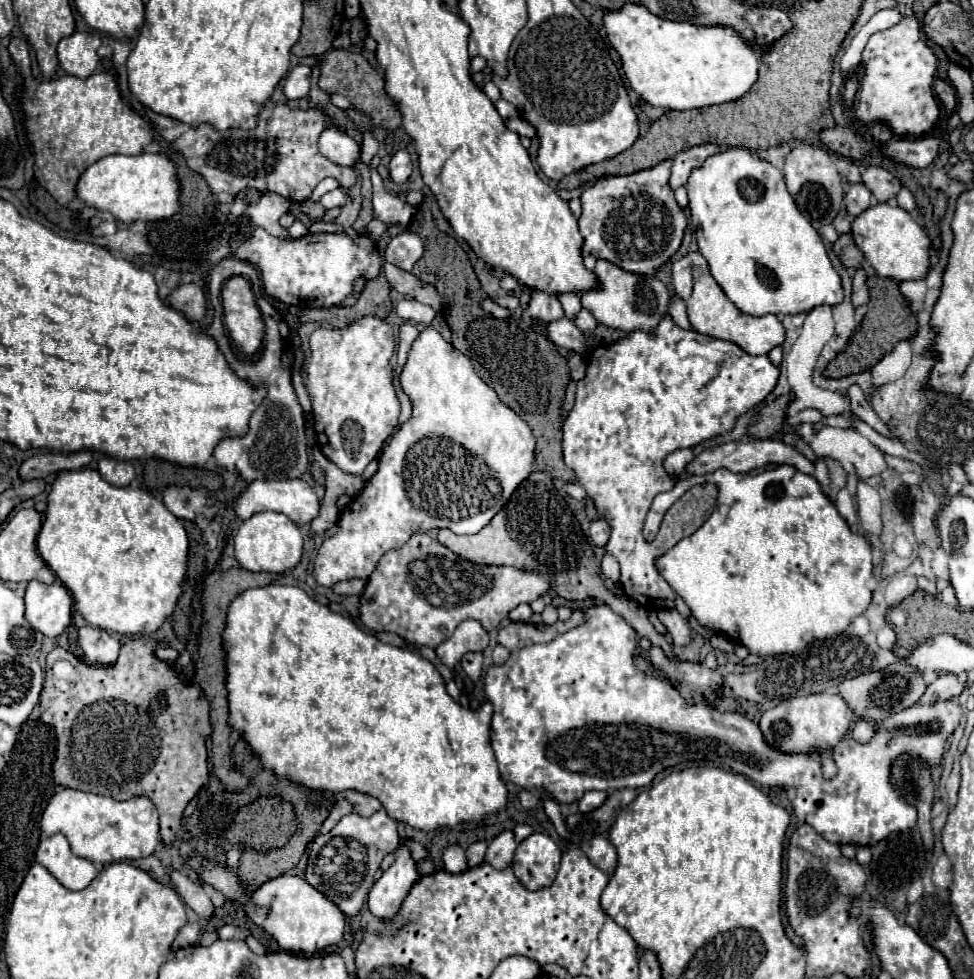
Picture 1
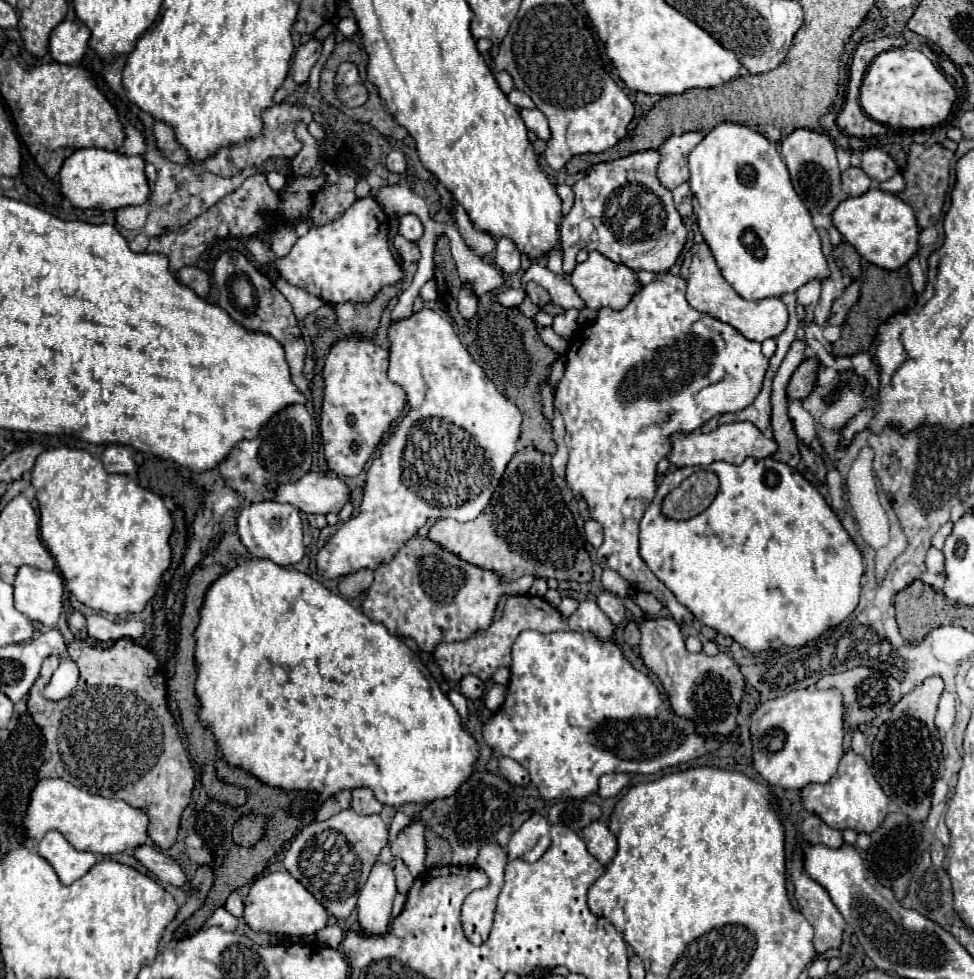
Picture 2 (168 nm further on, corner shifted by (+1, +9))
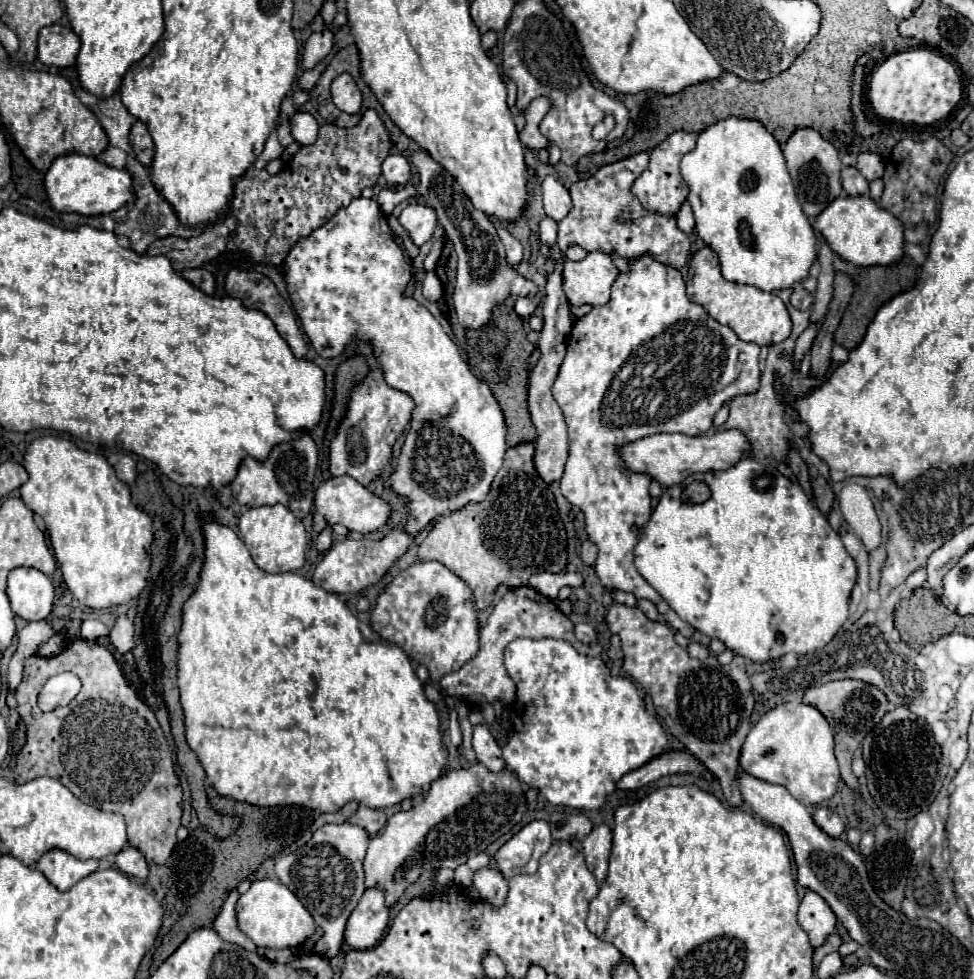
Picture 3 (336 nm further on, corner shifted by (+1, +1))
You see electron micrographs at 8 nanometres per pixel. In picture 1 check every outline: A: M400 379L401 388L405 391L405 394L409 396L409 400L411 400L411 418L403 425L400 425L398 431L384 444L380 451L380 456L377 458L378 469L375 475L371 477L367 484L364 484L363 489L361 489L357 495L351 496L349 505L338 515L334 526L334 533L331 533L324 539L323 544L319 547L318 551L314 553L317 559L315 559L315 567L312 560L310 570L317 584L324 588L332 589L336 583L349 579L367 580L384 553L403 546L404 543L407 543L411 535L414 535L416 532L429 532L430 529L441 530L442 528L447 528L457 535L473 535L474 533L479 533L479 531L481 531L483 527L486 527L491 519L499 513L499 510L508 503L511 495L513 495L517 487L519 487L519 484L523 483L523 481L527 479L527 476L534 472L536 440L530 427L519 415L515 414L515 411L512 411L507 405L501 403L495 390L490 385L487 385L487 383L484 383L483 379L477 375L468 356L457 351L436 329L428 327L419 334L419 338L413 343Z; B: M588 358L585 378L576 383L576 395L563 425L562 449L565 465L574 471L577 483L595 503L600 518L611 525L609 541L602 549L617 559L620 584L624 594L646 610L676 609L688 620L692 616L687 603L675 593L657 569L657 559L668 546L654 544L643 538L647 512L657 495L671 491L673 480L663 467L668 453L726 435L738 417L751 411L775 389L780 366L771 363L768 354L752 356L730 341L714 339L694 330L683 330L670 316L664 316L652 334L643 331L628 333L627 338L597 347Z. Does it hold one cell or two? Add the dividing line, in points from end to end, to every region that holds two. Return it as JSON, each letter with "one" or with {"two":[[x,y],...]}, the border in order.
{"A":"one","B":"one"}

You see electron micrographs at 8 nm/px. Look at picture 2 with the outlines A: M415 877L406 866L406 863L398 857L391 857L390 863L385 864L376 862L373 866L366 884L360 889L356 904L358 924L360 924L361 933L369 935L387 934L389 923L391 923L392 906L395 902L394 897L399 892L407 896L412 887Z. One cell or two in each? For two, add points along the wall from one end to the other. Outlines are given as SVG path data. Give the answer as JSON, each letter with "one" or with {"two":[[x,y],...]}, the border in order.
{"A":{"two":[[389,864],[395,876],[397,892]]}}

